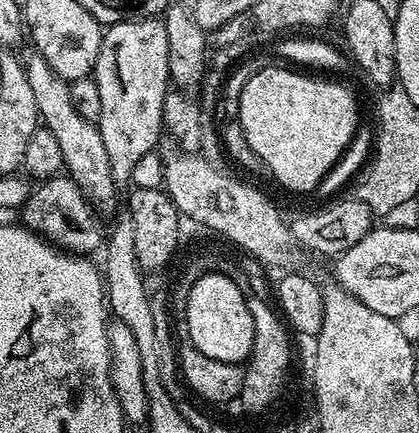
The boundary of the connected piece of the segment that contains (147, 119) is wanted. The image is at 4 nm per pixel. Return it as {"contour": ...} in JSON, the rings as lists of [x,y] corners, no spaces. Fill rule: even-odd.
{"contour":[[[160,16],[155,17],[137,17],[133,21],[120,21],[114,25],[108,26],[102,32],[101,46],[99,47],[99,59],[95,59],[95,67],[91,74],[95,87],[99,87],[99,119],[95,123],[97,129],[103,135],[103,148],[107,151],[107,159],[111,162],[111,175],[119,183],[132,182],[135,163],[143,159],[143,155],[154,152],[158,148],[157,140],[163,137],[163,103],[166,93],[170,92],[171,82],[169,79],[169,48],[167,47],[167,27]]]}

